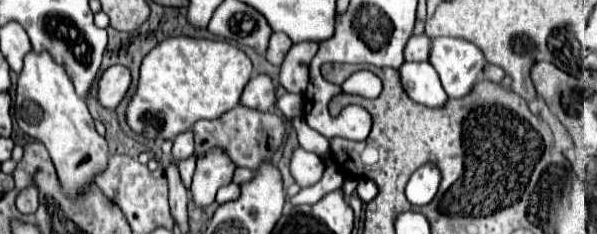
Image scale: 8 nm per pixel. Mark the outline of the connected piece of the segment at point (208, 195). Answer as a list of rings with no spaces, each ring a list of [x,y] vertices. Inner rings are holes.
[[[219,146],[211,148],[211,152],[205,152],[197,160],[197,170],[193,176],[193,184],[189,188],[189,196],[197,208],[207,208],[215,202],[215,194],[221,186],[227,186],[233,182],[235,164],[229,160],[229,154],[221,150]]]

